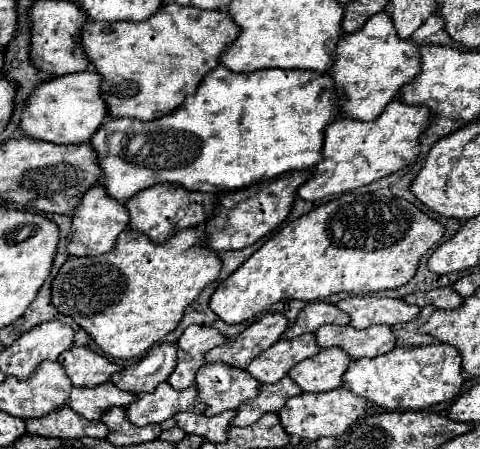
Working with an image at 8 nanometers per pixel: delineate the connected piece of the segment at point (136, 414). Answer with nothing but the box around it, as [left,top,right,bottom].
[124,383,204,425]

